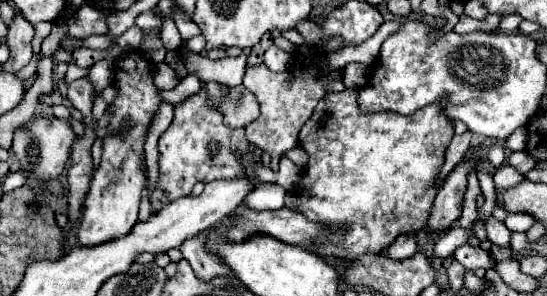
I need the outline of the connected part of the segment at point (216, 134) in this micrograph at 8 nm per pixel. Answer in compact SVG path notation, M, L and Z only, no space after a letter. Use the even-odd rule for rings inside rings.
M204 88L196 92L194 96L186 98L184 102L176 104L172 124L158 138L160 176L150 194L152 214L162 210L166 204L174 202L176 198L190 196L194 184L198 182L208 183L218 179L234 178L236 174L242 174L242 166L232 154L232 150L240 150L242 154L246 154L246 148L248 148L248 140L244 136L244 128L228 128L222 122L220 110L214 106L214 102L208 100L208 92ZM210 140L216 140L222 146L216 156L210 156L206 148Z

